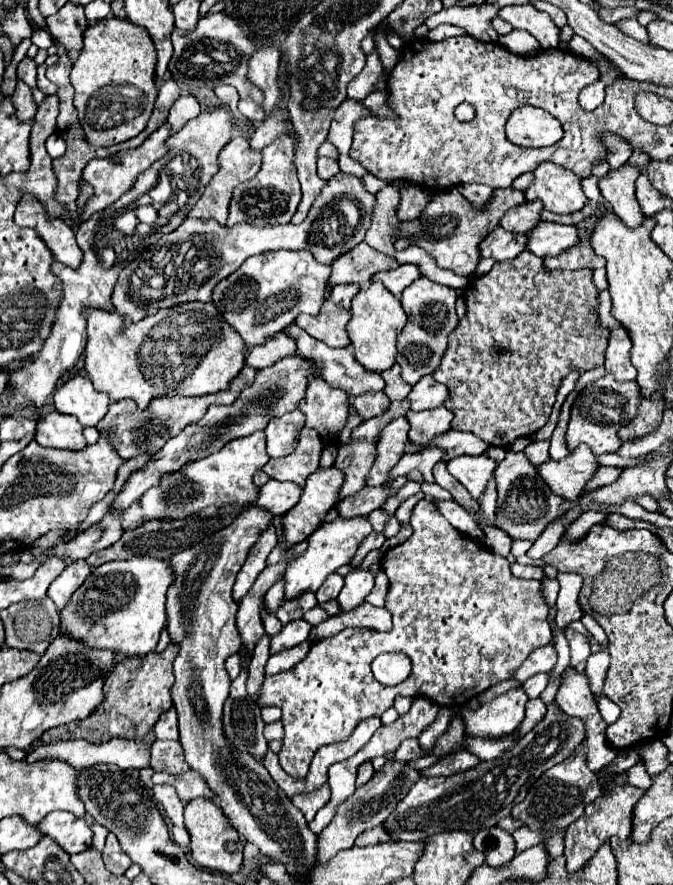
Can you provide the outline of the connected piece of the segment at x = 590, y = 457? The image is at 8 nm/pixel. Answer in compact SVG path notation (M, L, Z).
M582 444L574 448L564 460L548 460L540 466L536 466L538 474L544 478L544 482L550 486L550 490L564 498L564 500L578 500L580 492L584 490L586 482L594 476L598 464L592 450Z

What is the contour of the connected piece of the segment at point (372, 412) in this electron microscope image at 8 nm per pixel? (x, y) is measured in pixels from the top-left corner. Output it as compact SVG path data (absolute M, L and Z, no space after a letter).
M368 392L352 398L352 404L356 406L358 414L368 420L368 418L380 416L390 406L390 398L384 392Z

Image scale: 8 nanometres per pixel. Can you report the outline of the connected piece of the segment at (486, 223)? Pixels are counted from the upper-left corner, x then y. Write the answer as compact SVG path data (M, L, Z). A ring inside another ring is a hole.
M450 188L450 190L440 190L436 196L432 196L432 200L428 202L428 206L424 208L424 212L420 214L420 218L414 220L402 220L400 222L400 234L396 236L396 240L408 238L410 244L420 246L422 250L426 250L440 268L448 268L456 274L462 276L470 276L476 272L476 266L480 262L480 254L478 254L478 244L482 242L482 238L486 238L486 234L490 234L490 230L494 230L500 222L500 218L512 208L522 204L524 192L522 190L514 190L514 188L498 188L494 190L492 198L486 202L486 208L476 210L460 192L458 188Z

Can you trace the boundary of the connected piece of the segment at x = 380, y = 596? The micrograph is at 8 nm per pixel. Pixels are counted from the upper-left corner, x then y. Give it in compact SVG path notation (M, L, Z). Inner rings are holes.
M380 570L380 574L376 574L376 586L374 586L372 592L366 596L366 602L368 602L368 604L374 604L374 606L384 606L386 592L388 592L388 578L386 578L386 574Z

